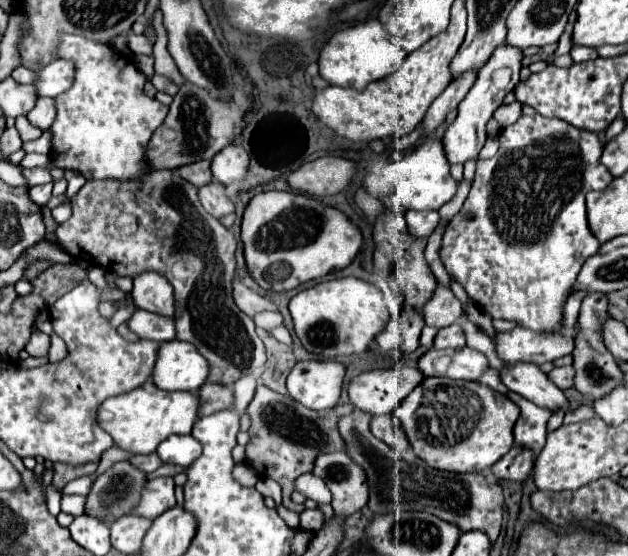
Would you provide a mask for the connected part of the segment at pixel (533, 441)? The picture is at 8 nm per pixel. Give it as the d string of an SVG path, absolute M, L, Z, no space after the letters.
M513 391L507 393L517 407L521 407L521 415L515 423L513 435L519 445L527 445L535 453L539 453L545 445L545 435L547 435L547 419L551 417L551 411L545 407L539 407L531 403L529 399L523 399L521 395L515 395Z

